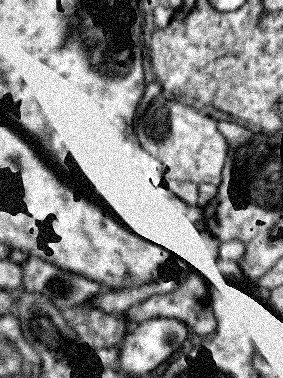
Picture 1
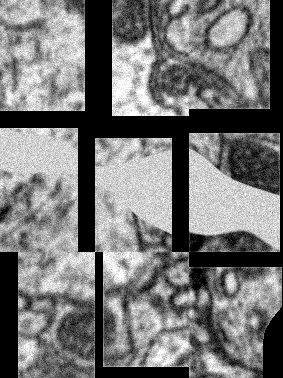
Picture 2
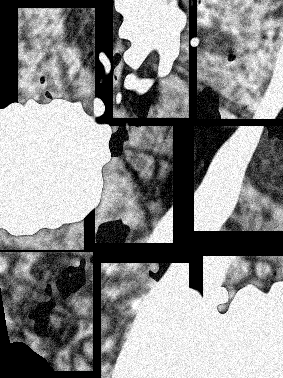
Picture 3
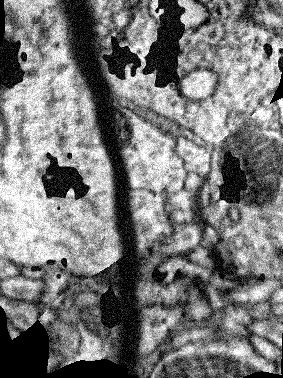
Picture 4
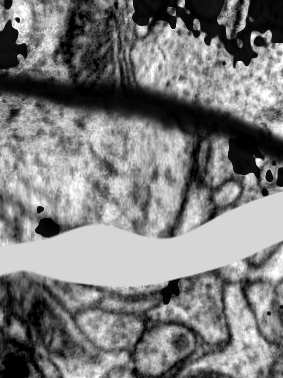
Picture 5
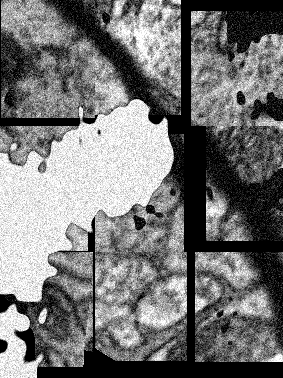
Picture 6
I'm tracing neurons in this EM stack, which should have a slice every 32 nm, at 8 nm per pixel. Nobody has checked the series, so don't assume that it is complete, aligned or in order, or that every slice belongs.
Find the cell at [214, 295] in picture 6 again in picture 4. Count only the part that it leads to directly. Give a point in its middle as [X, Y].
[152, 326]

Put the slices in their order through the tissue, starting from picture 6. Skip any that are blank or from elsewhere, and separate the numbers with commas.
6, 5, 1, 3, 4, 2

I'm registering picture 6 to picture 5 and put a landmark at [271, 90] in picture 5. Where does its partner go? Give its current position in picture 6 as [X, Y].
[264, 84]

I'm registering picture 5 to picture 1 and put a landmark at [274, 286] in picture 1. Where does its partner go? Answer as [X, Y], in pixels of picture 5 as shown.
[277, 279]

